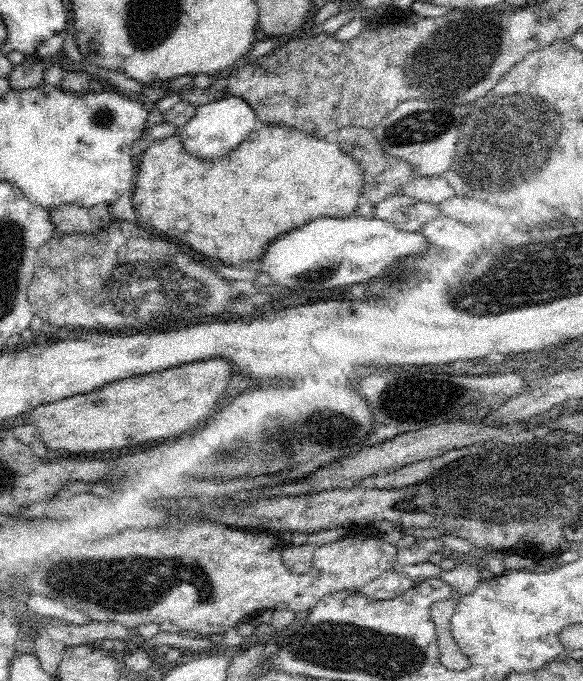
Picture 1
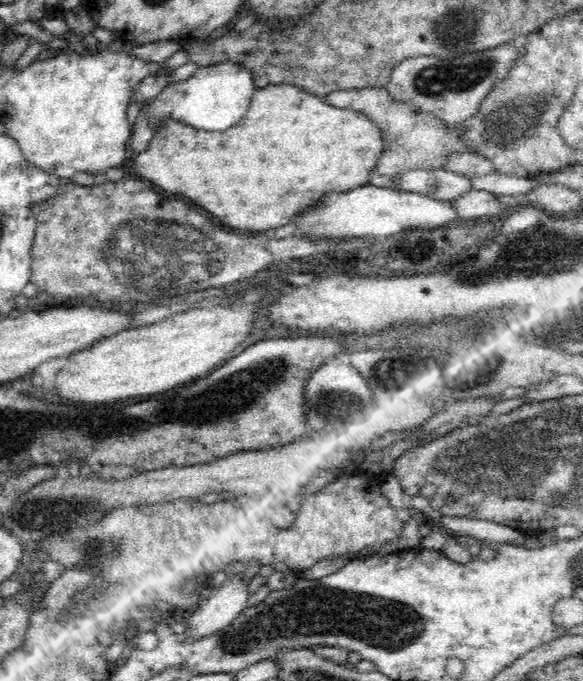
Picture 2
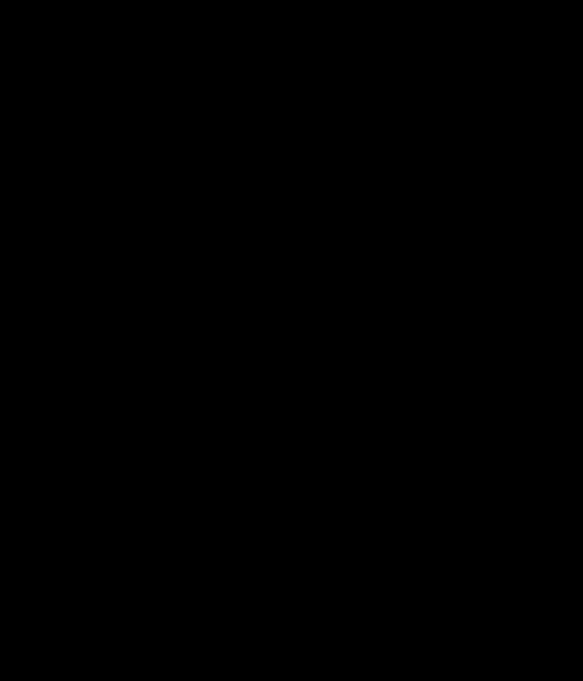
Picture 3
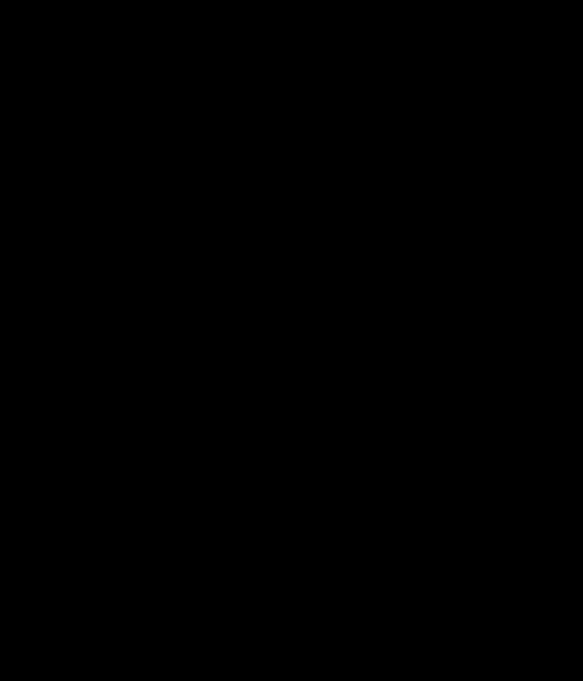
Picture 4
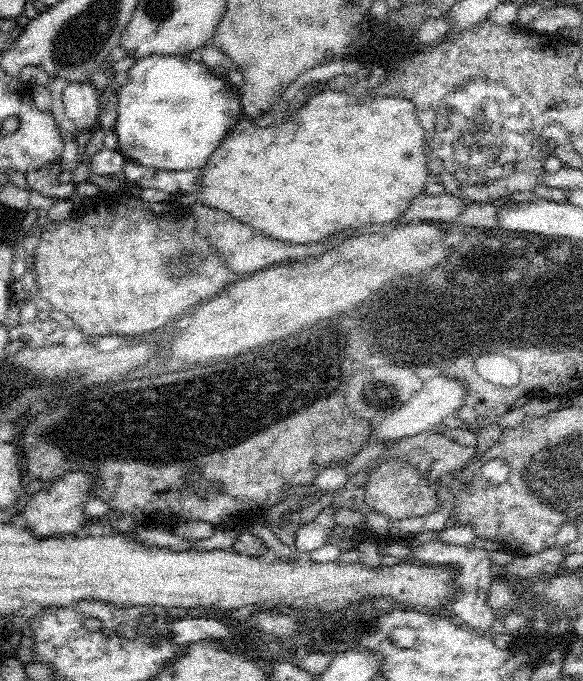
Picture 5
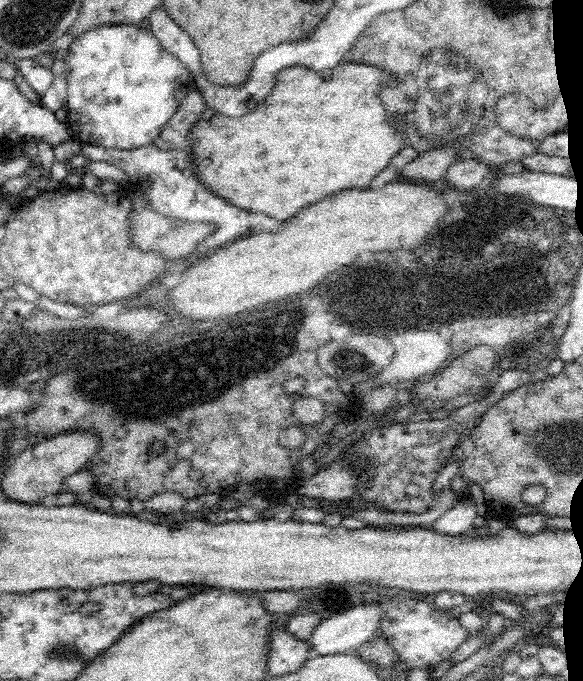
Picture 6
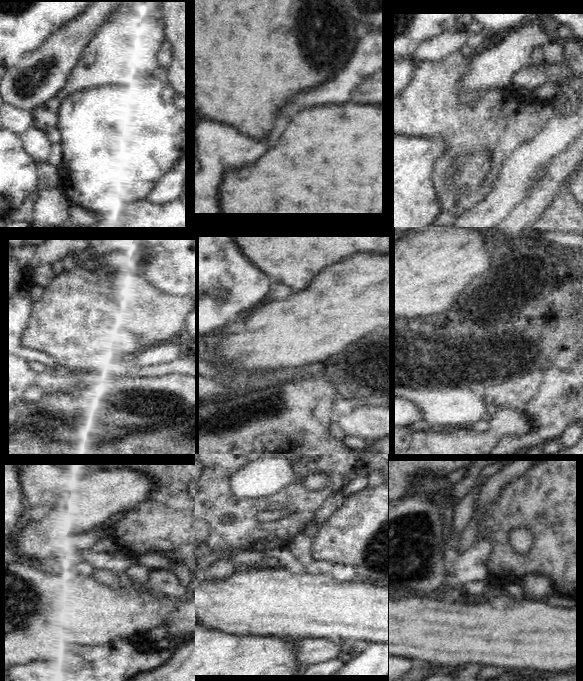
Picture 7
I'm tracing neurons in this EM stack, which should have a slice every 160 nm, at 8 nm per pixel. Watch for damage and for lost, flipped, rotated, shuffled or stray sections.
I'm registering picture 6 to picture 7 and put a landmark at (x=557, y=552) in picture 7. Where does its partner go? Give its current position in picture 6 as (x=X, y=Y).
(x=567, y=482)

